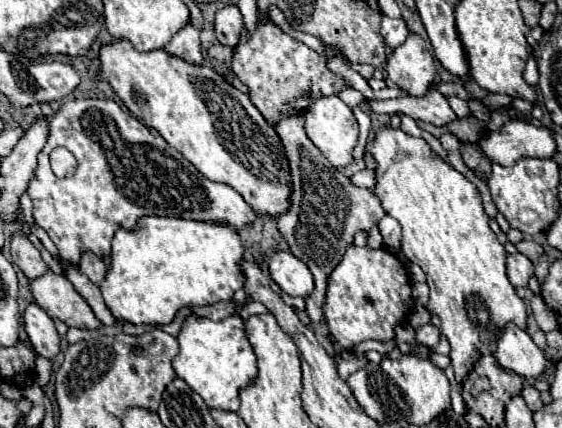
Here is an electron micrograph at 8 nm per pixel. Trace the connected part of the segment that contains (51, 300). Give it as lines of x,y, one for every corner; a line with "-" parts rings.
49,271
43,277
33,279
31,293
35,297
35,303
51,319
59,319
67,327
79,327
87,331
101,327
101,321
95,317
95,313
91,313
87,301
75,293
75,287
63,275

